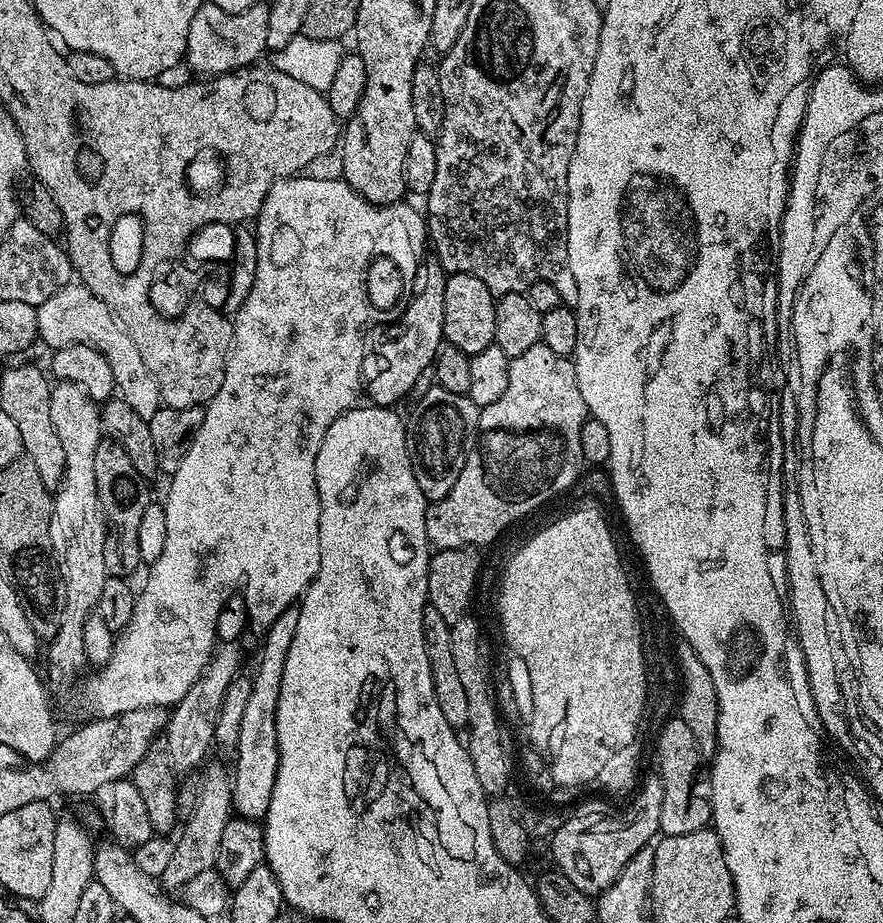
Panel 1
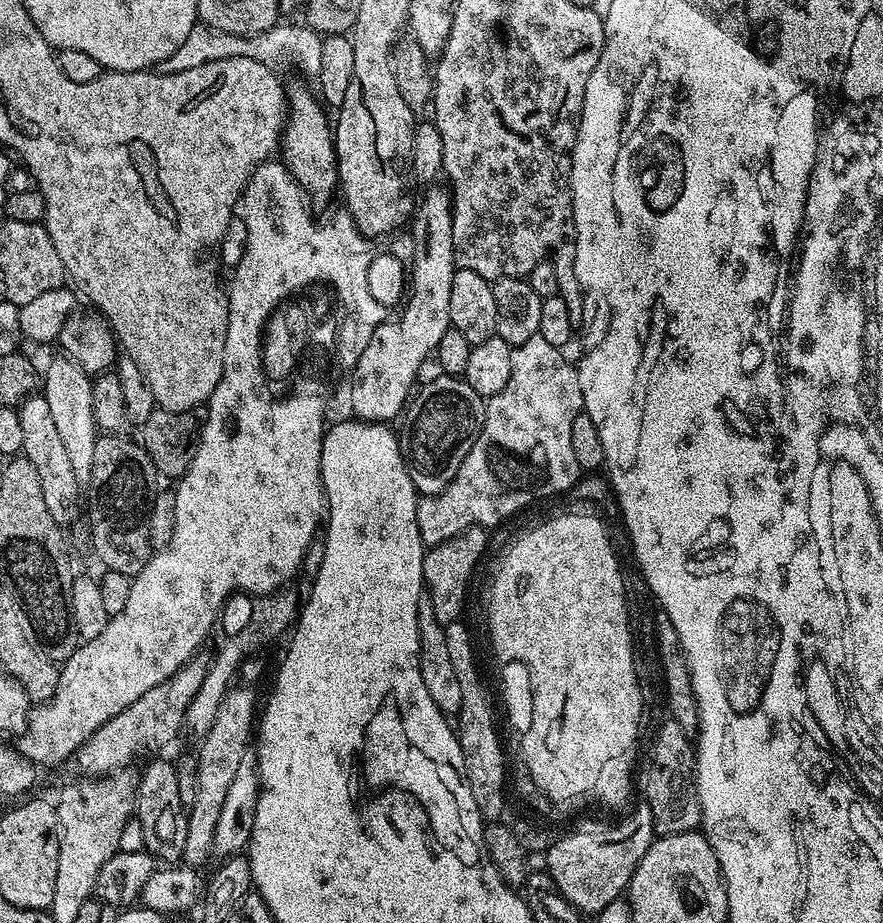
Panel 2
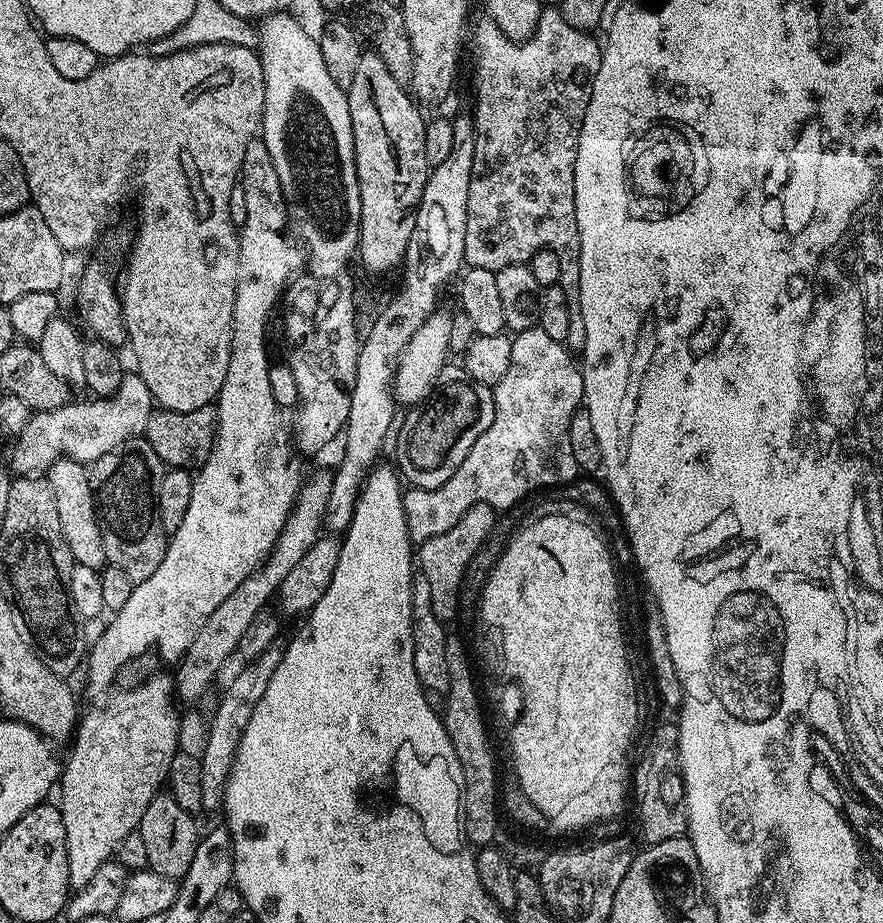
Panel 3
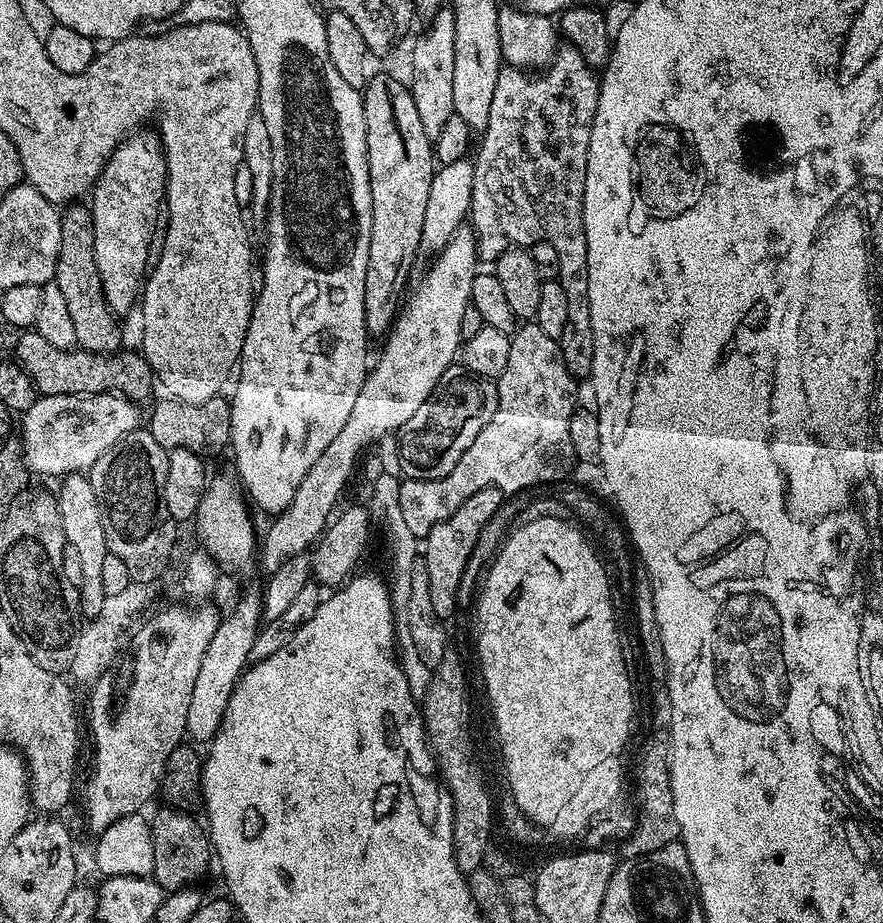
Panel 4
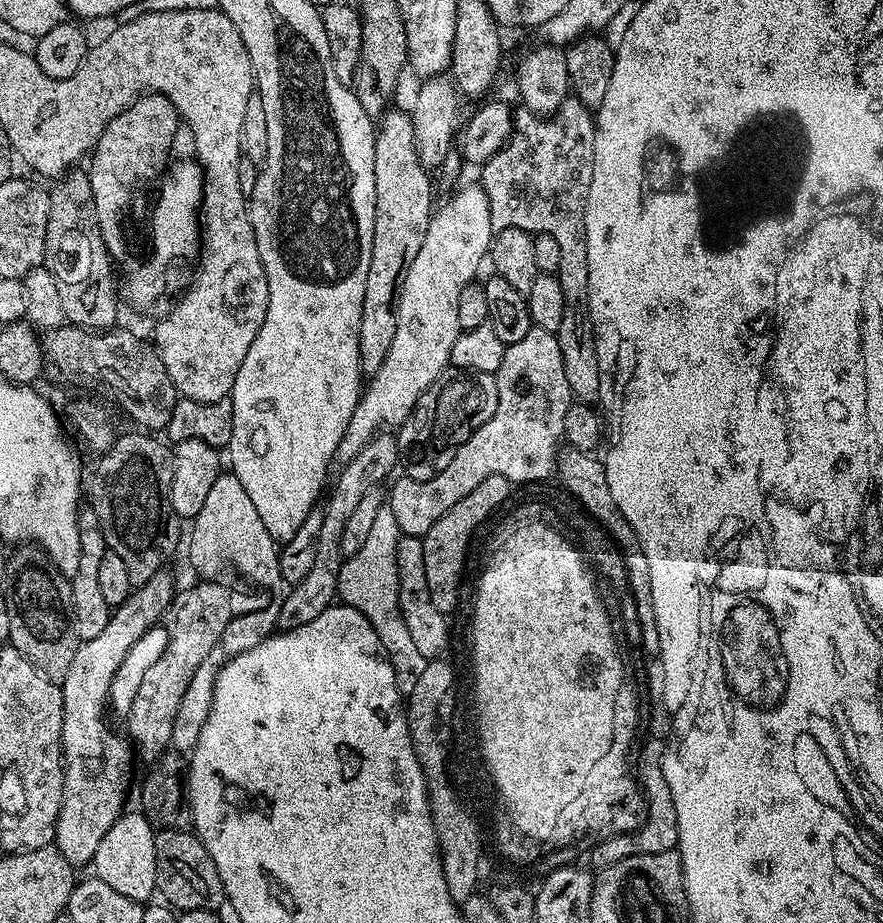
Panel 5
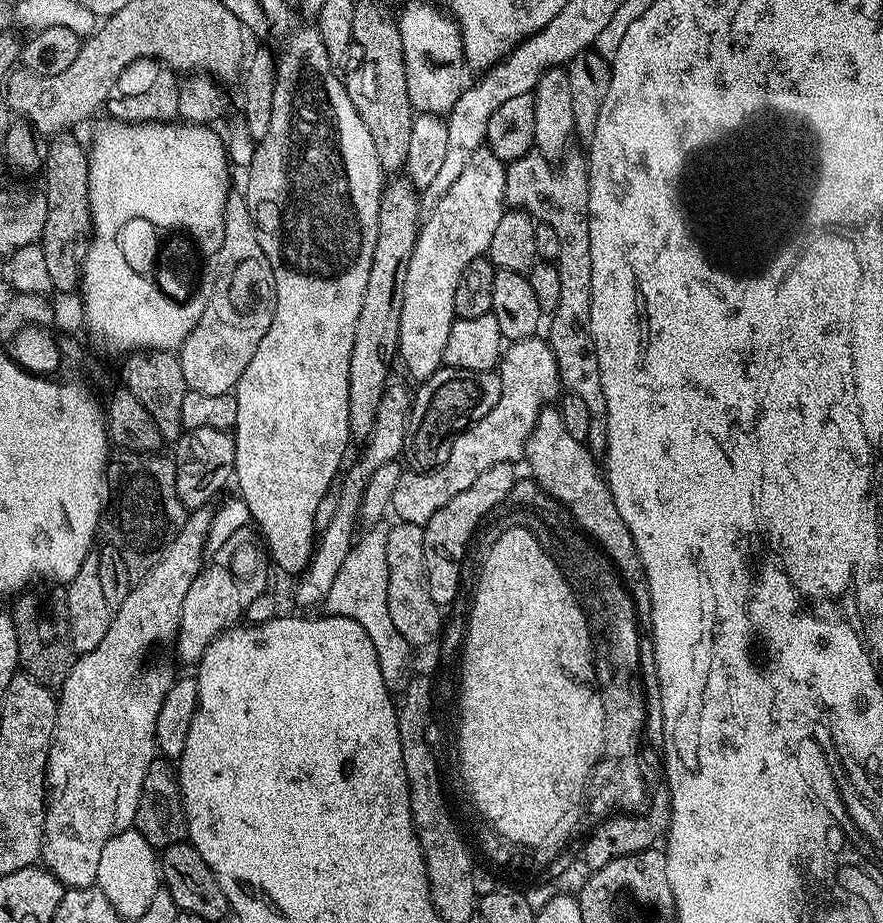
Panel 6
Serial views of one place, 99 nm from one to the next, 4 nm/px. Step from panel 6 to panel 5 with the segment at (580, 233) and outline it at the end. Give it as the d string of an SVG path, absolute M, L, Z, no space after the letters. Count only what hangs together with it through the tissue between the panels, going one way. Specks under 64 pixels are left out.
M507 147L499 148L493 156L489 158L479 169L480 177L478 183L484 189L486 198L490 202L490 222L496 232L501 232L507 228L517 228L518 230L526 230L530 233L541 232L542 234L550 234L557 240L558 247L561 249L561 265L555 275L559 278L559 285L562 294L565 295L565 309L562 315L560 328L555 332L558 338L558 346L562 355L562 367L565 369L566 382L570 385L573 397L581 403L593 403L599 399L601 379L598 377L598 358L596 350L596 336L593 334L592 320L589 318L589 255L586 249L586 226L585 226L585 210L588 195L590 194L590 178L594 178L594 154L591 150L584 152L508 152Z

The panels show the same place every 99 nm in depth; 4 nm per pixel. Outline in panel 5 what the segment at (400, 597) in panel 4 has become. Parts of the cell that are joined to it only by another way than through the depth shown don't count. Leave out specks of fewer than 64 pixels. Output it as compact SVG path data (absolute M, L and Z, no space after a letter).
M386 504L380 507L364 545L357 554L347 557L341 563L336 591L337 597L343 603L362 613L373 626L392 664L395 684L400 694L406 696L414 690L415 683L426 670L428 660L415 648L398 602L400 579L397 572L397 544L401 535L394 512Z

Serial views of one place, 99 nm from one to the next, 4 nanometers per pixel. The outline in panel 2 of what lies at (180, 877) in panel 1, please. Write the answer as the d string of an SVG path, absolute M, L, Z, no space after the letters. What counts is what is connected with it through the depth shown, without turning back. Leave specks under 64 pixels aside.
M233 686L218 705L218 714L214 717L214 726L199 741L200 752L195 753L198 762L198 790L194 793L194 806L186 809L186 850L183 863L188 866L201 866L212 856L214 829L218 827L218 818L222 815L222 805L230 785L242 762L242 754L249 751L254 734L254 725L258 720L257 689L252 686Z

